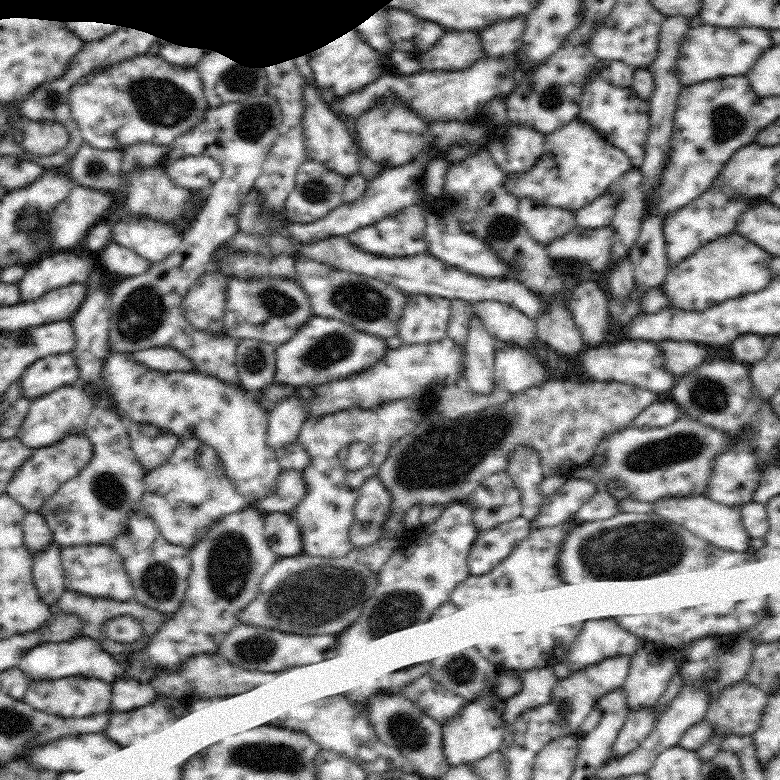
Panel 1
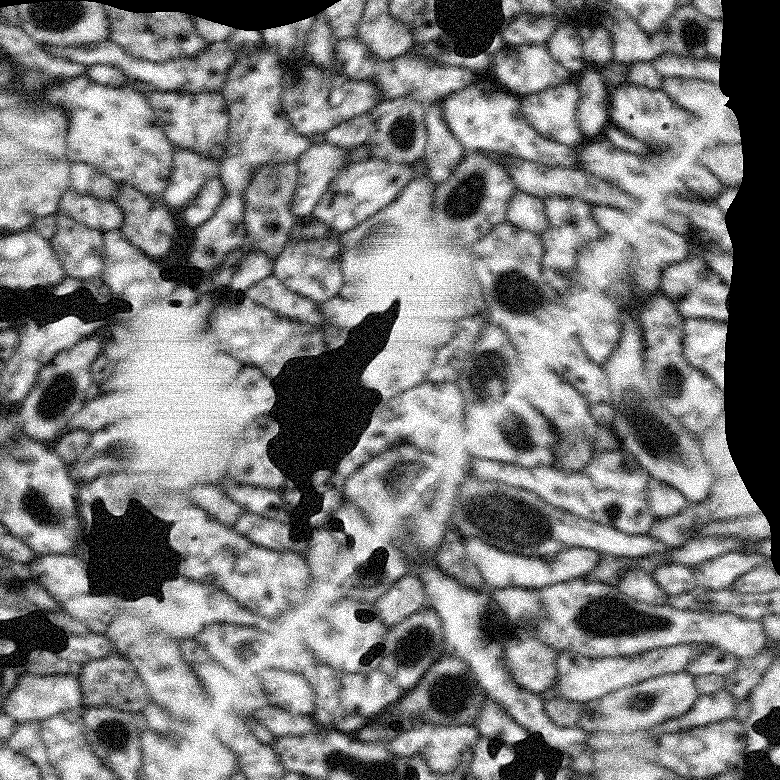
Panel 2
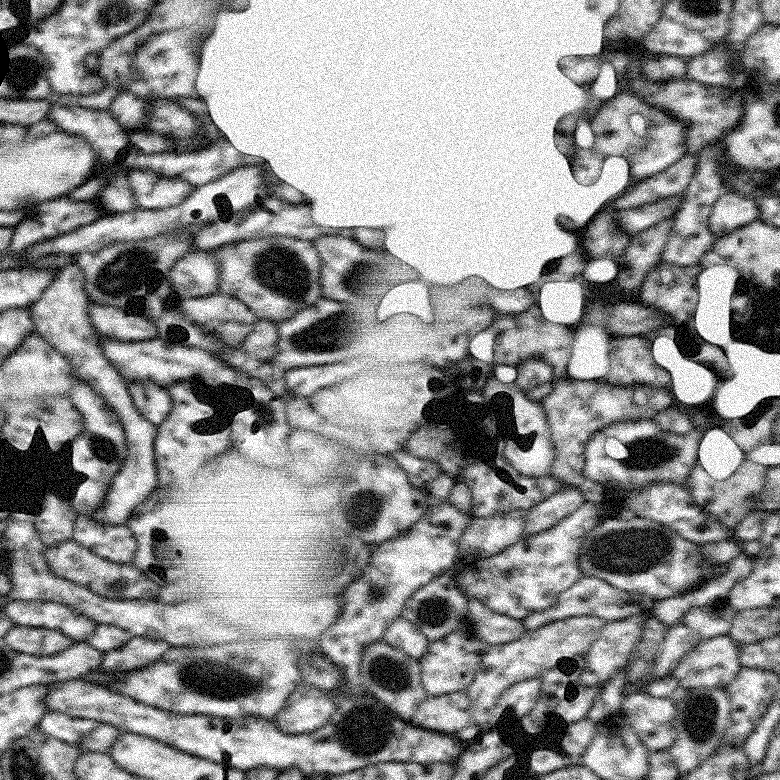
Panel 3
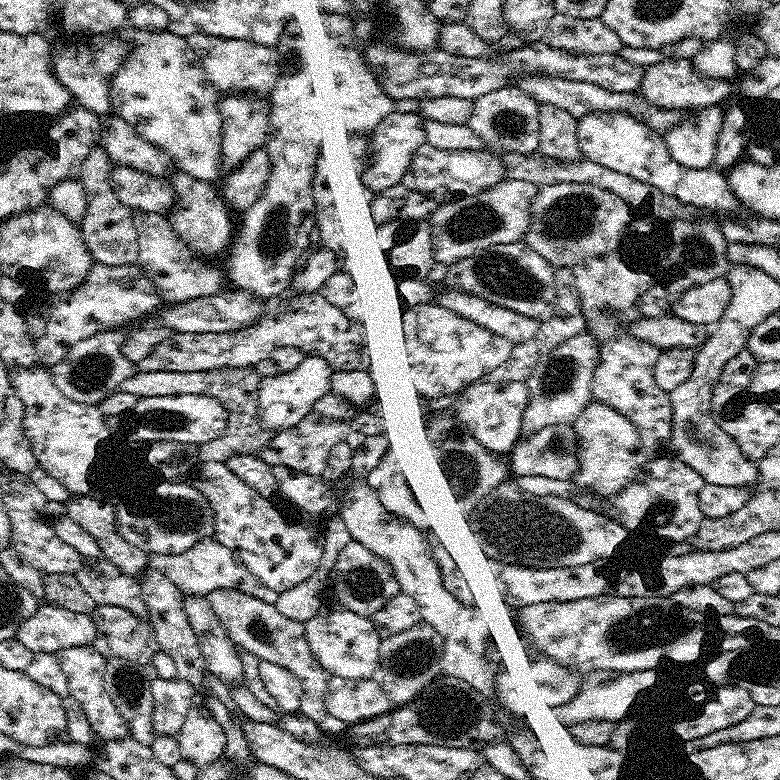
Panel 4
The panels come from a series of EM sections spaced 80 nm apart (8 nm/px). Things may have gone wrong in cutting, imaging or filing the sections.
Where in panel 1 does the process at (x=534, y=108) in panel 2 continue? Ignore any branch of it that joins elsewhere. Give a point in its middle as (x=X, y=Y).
(x=153, y=241)

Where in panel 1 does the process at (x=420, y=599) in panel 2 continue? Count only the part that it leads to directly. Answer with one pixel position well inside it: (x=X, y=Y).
(x=441, y=706)

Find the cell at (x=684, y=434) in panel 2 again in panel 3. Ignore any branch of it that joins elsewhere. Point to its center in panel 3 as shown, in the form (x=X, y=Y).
(x=60, y=320)

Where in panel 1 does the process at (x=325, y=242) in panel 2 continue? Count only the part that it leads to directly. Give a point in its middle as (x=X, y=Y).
(x=424, y=319)

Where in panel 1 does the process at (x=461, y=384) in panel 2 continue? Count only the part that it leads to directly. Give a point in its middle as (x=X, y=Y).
(x=189, y=405)

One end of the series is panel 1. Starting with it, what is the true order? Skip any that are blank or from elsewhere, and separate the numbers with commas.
1, 3, 4, 2

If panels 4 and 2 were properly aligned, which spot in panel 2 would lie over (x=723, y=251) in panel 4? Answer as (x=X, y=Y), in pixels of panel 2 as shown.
(x=596, y=214)

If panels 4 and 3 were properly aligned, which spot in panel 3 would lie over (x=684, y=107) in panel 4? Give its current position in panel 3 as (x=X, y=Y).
(x=176, y=156)

